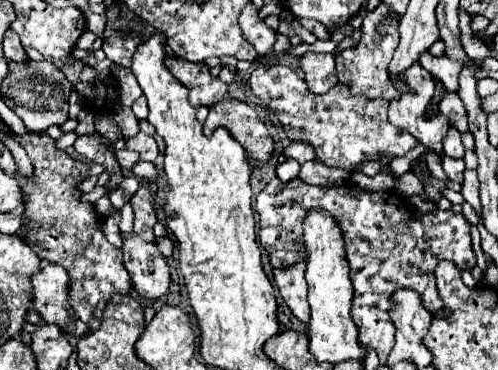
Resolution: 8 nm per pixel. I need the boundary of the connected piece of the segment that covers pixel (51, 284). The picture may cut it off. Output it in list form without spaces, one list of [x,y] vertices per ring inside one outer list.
[[[47,264],[37,274],[31,276],[33,284],[33,300],[31,308],[41,316],[41,320],[49,324],[57,324],[61,332],[71,336],[85,336],[89,332],[89,326],[77,316],[69,316],[69,310],[65,308],[67,296],[67,272],[57,264]]]

